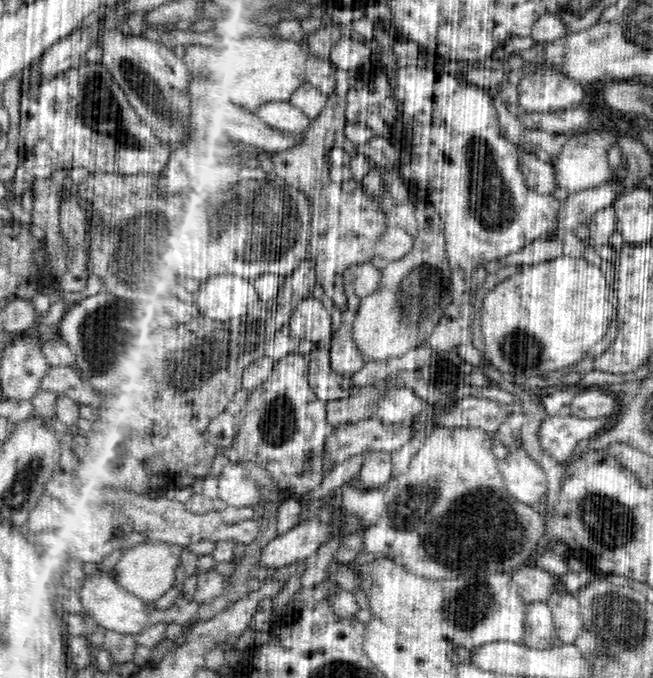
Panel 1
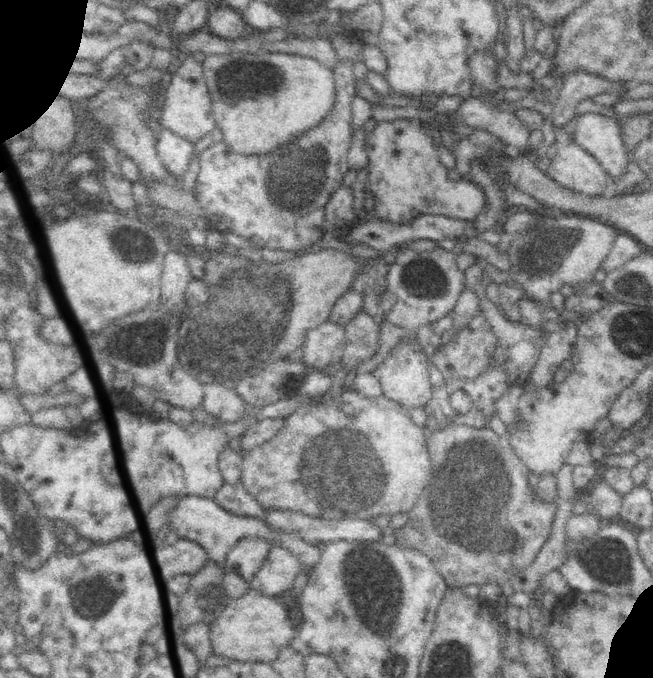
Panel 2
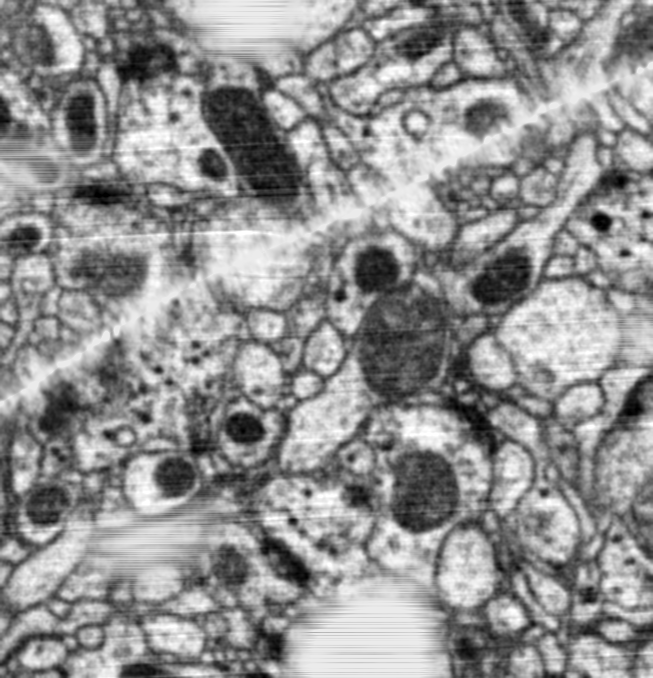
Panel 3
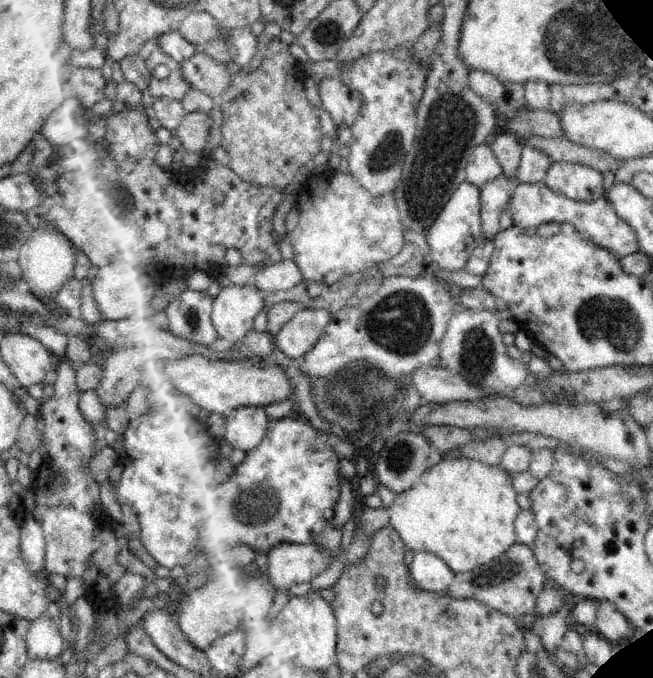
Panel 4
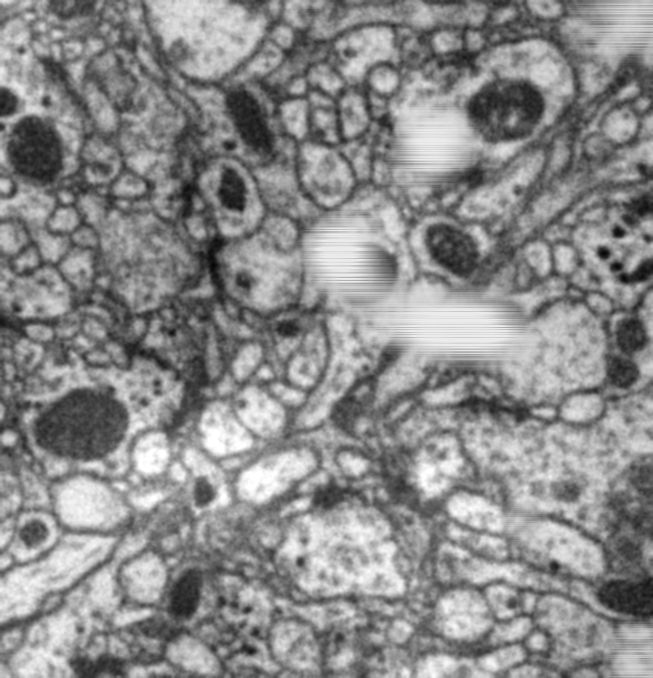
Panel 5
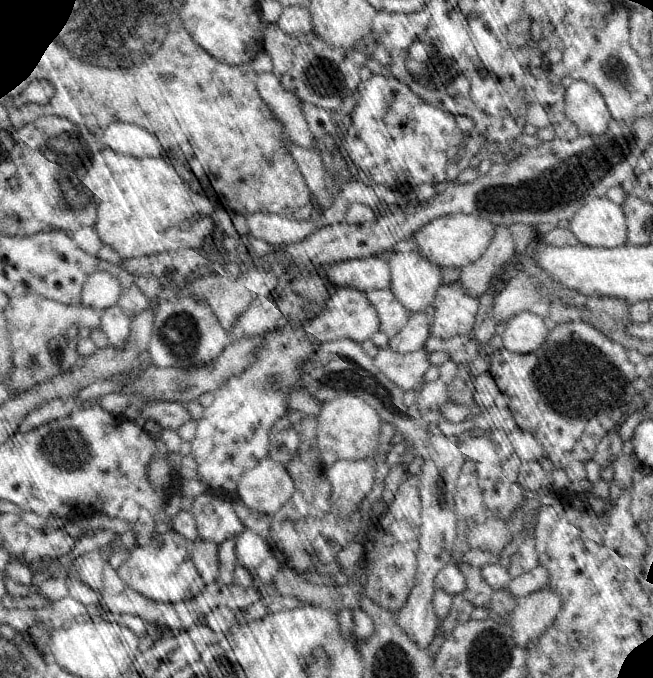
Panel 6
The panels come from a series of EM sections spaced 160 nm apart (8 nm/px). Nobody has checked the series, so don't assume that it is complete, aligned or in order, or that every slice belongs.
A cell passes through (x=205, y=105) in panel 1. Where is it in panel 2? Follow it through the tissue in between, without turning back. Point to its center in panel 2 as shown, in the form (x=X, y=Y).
(x=320, y=671)

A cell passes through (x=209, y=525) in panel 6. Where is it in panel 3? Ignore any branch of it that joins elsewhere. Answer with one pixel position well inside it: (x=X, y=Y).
(x=410, y=59)

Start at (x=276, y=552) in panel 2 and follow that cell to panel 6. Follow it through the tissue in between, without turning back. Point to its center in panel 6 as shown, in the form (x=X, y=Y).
(x=250, y=550)

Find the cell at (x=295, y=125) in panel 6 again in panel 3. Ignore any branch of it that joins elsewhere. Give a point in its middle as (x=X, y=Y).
(x=513, y=467)

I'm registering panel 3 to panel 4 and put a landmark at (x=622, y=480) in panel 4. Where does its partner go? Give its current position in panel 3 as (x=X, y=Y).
(x=635, y=193)

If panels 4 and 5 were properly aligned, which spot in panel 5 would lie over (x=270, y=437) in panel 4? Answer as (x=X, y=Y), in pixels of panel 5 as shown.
(x=375, y=446)

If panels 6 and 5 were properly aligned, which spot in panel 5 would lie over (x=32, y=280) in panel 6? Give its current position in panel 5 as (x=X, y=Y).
(x=623, y=242)

